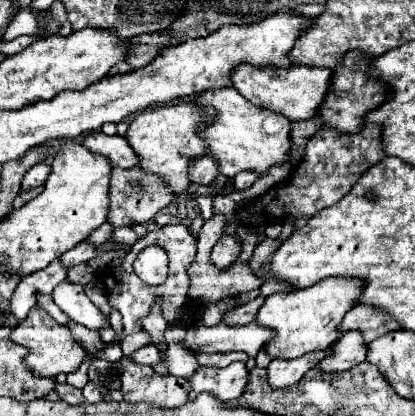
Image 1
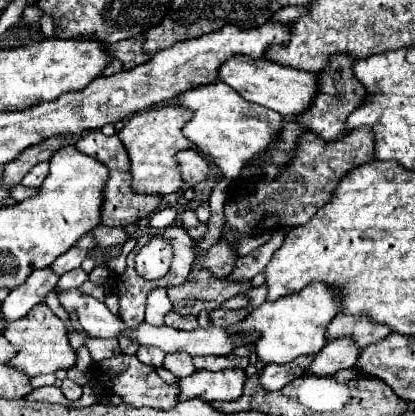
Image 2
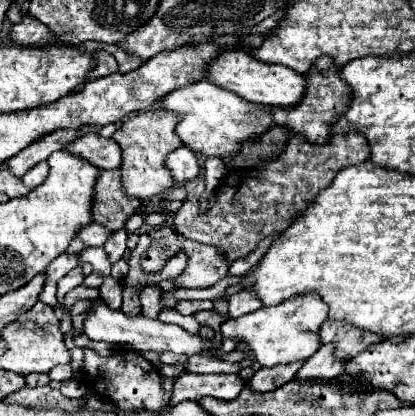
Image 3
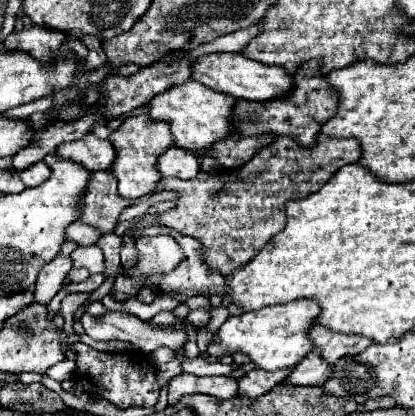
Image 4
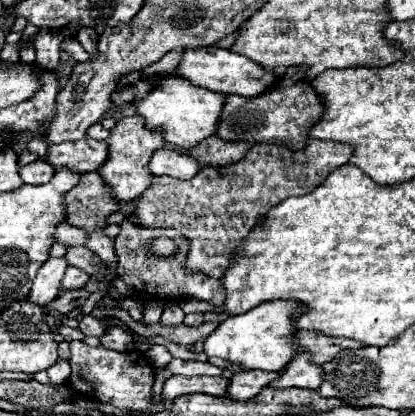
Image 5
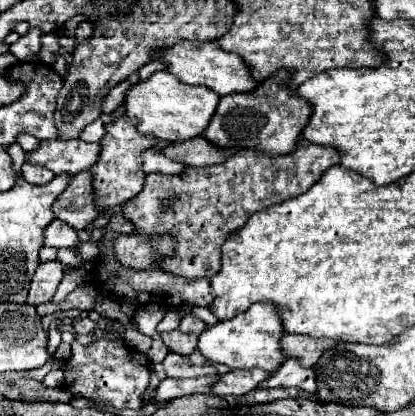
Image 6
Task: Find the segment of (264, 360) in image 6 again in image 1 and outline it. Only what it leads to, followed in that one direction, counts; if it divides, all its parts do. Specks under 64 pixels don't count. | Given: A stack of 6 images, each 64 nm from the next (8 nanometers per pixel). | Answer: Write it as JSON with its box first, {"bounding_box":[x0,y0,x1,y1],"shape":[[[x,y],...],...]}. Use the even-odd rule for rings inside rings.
{"bounding_box":[254,278,360,360],"shape":[[[328,278],[316,282],[310,288],[268,296],[254,318],[256,324],[266,326],[274,332],[274,336],[264,344],[266,354],[270,358],[292,360],[304,356],[306,352],[326,350],[328,344],[336,342],[336,324],[340,324],[344,314],[354,306],[356,296],[360,296],[360,288],[360,280]]]}

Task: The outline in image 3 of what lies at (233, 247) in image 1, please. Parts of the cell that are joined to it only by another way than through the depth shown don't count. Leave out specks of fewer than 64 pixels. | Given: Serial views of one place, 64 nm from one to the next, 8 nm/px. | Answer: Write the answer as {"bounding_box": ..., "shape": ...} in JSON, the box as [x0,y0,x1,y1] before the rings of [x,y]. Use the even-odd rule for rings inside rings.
{"bounding_box":[149,226,228,288],"shape":[[[164,226],[159,229],[151,229],[149,235],[156,234],[154,238],[174,238],[188,254],[188,266],[186,270],[172,280],[174,286],[184,286],[184,288],[208,288],[214,286],[218,280],[226,278],[228,274],[228,264],[224,264],[224,260],[220,260],[220,252],[216,252],[216,248],[208,248],[196,240],[185,238],[174,229]]]}

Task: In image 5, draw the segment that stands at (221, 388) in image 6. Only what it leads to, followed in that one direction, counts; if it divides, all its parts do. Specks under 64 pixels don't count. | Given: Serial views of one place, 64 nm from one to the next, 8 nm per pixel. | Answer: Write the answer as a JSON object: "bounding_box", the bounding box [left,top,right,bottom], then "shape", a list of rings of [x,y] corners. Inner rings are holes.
{"bounding_box":[226,370,280,400],"shape":[[[266,370],[234,372],[230,378],[230,384],[226,388],[226,396],[234,398],[234,400],[248,400],[248,398],[256,396],[272,380],[276,380],[276,376],[280,376],[280,372],[266,372]]]}

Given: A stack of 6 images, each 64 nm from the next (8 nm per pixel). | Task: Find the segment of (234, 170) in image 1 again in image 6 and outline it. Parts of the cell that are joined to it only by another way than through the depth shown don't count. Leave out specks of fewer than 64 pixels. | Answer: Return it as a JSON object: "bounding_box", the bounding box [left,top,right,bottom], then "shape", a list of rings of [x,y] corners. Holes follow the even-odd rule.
{"bounding_box":[124,72,220,142],"shape":[[[154,72],[148,80],[140,80],[124,96],[124,114],[138,120],[136,130],[158,140],[176,142],[200,136],[216,112],[220,96],[206,86],[188,86],[168,72]]]}

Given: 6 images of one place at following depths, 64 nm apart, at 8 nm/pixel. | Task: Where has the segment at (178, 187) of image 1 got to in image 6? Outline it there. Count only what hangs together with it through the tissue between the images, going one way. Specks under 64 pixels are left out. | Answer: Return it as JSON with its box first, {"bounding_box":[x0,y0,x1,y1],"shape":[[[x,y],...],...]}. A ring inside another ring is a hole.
{"bounding_box":[90,116,156,208],"shape":[[[126,116],[106,124],[106,134],[100,140],[100,156],[98,162],[90,168],[92,186],[94,186],[94,204],[98,208],[120,206],[132,196],[140,192],[144,186],[144,172],[140,164],[140,152],[156,146],[154,136],[142,136],[136,132],[136,120],[128,120]]]}

